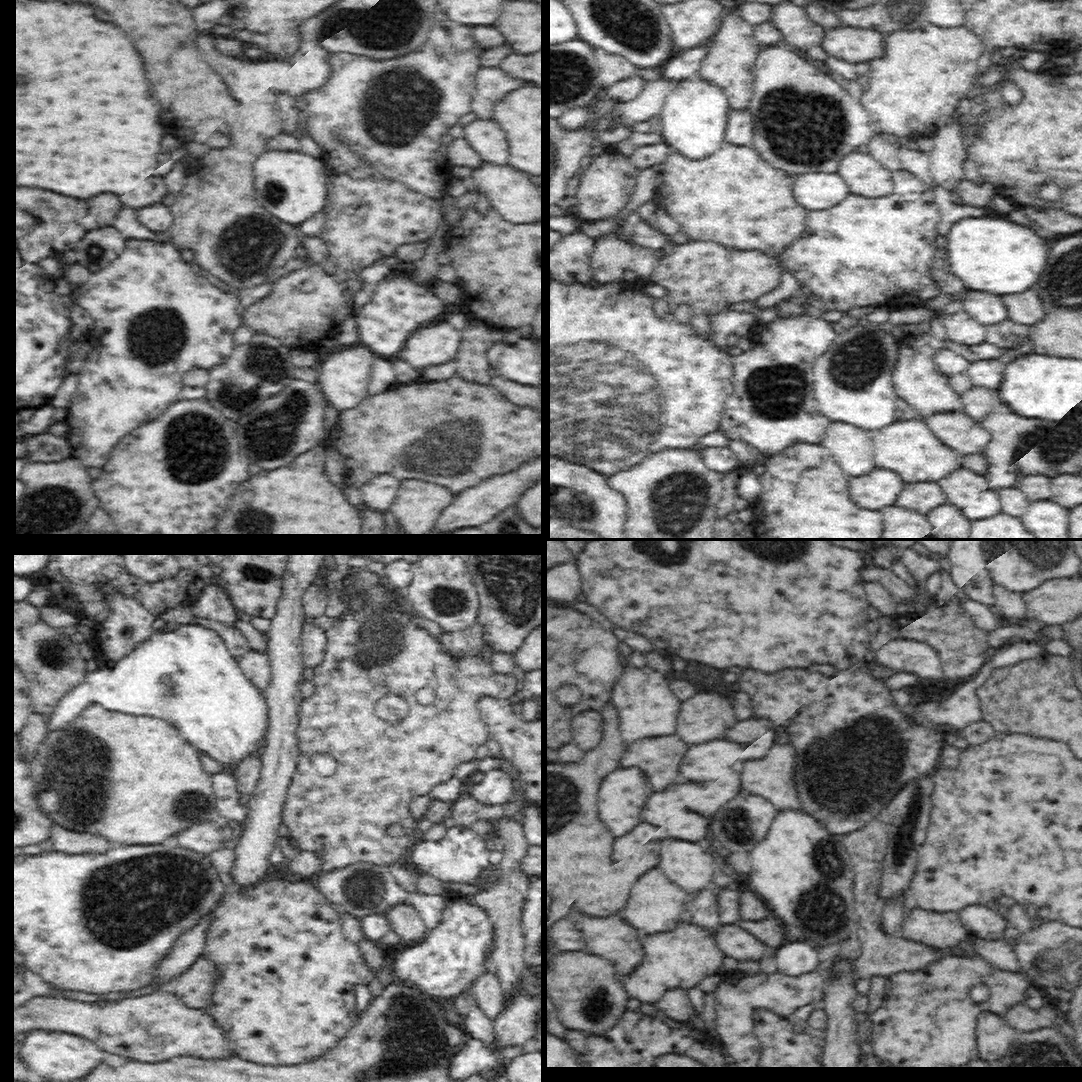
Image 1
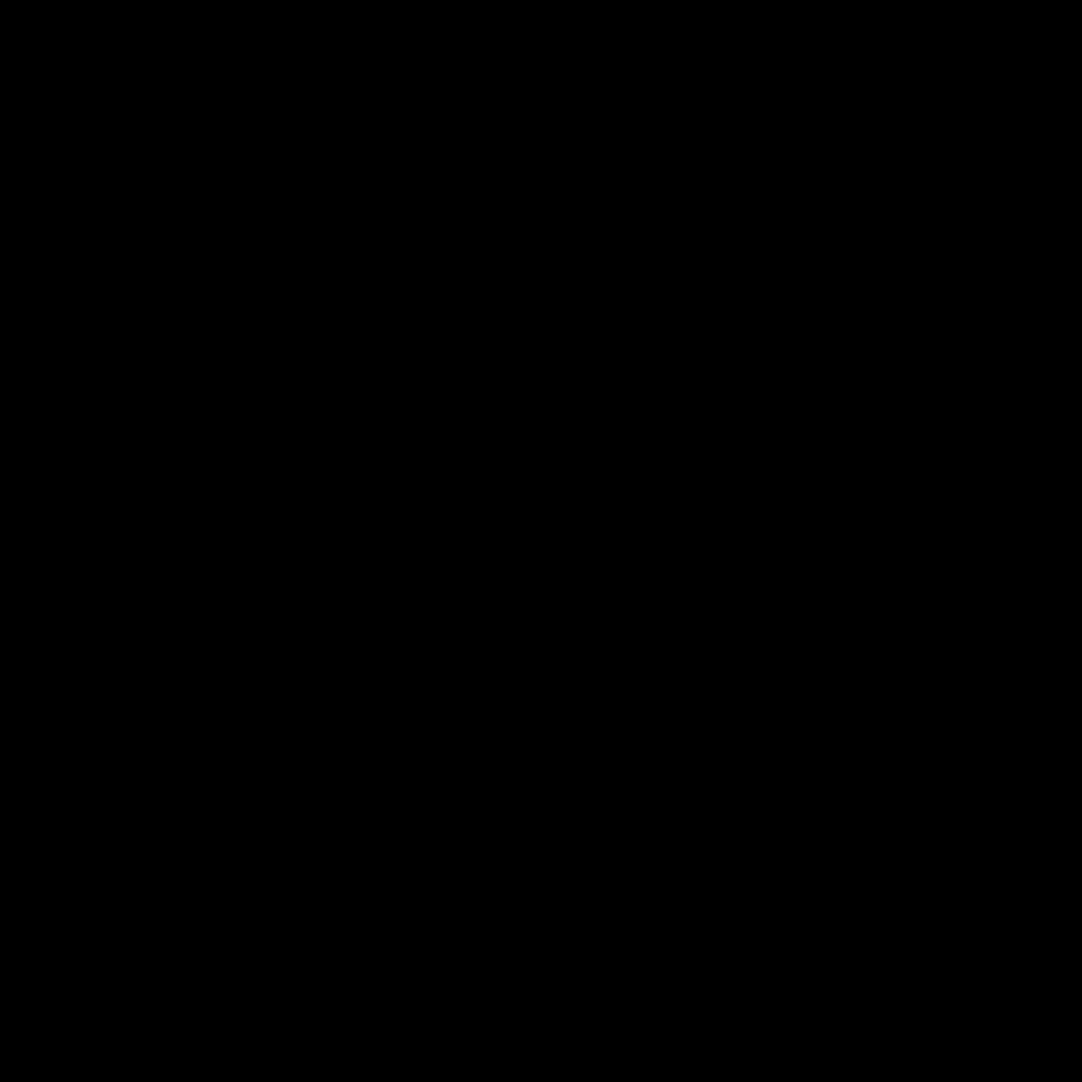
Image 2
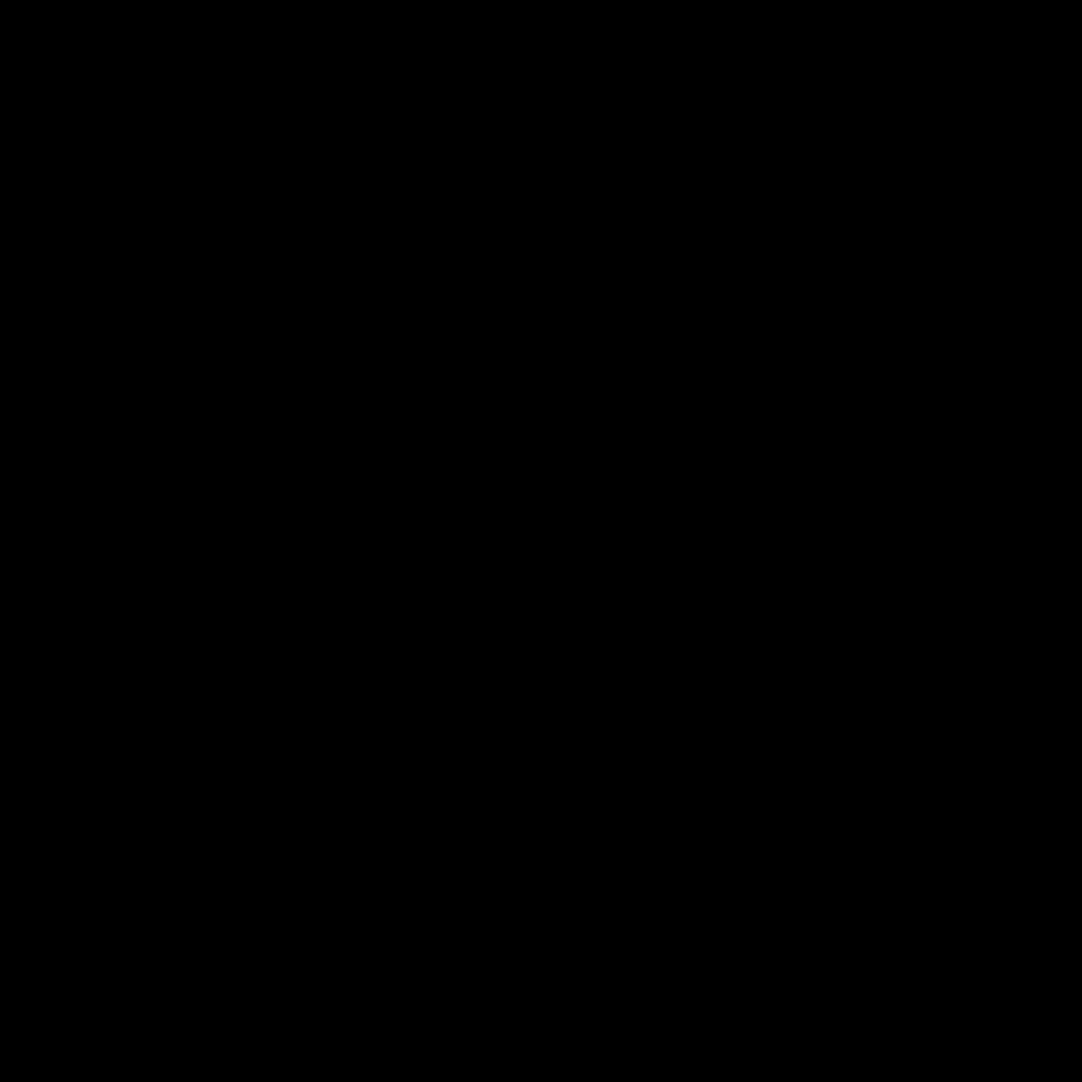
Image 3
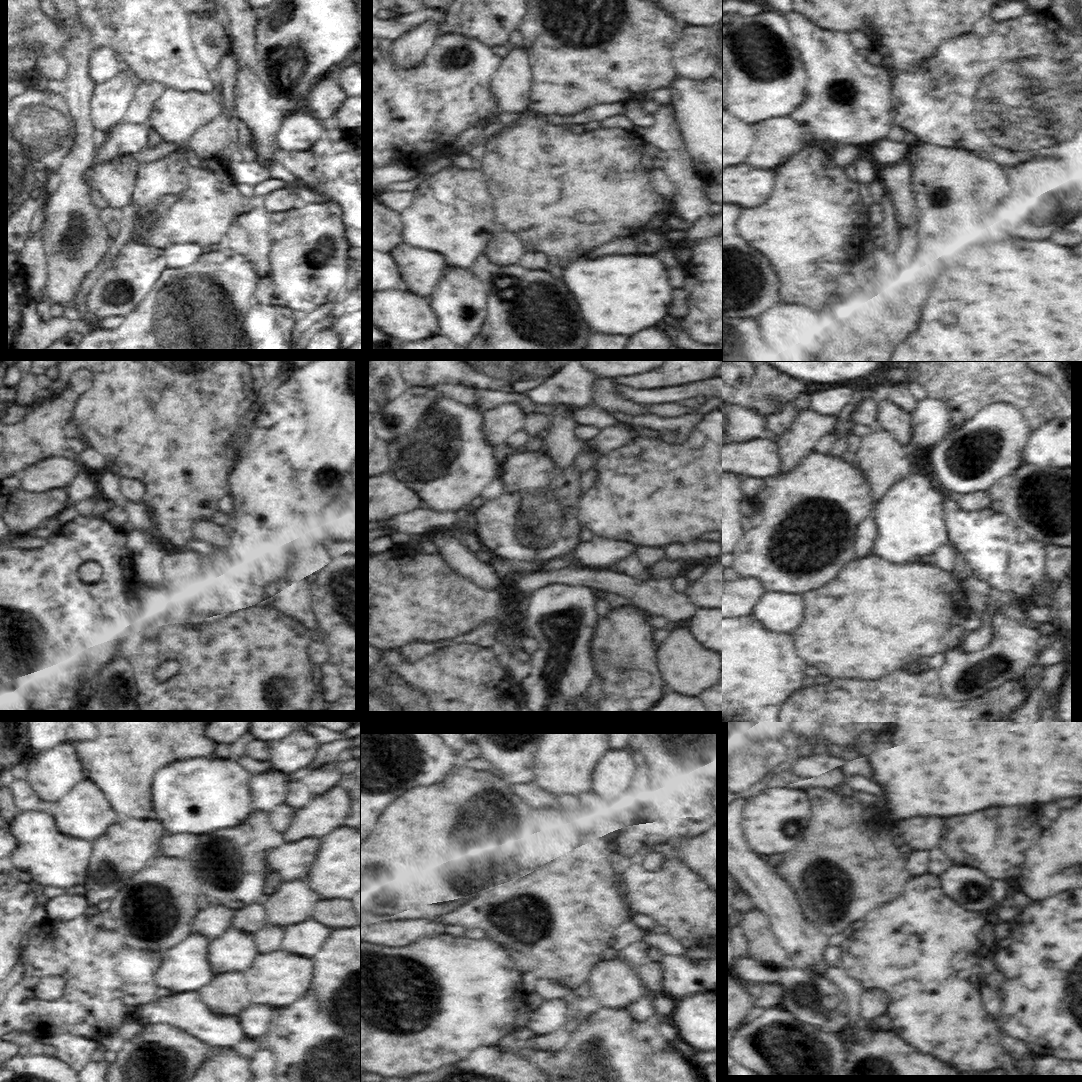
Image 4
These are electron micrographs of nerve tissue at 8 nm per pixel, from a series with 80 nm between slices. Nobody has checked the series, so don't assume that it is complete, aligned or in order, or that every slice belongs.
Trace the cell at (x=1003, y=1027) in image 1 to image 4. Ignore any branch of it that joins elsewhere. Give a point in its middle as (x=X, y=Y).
(x=114, y=182)

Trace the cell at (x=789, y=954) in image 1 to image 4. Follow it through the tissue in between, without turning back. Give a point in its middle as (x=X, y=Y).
(x=298, y=132)

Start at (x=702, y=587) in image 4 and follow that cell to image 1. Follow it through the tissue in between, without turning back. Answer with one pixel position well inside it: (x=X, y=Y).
(x=705, y=717)

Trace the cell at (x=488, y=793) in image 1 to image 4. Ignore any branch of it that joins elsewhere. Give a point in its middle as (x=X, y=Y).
(x=57, y=472)

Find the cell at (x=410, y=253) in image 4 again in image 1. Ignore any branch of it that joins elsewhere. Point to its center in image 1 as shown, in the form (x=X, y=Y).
(x=658, y=759)

